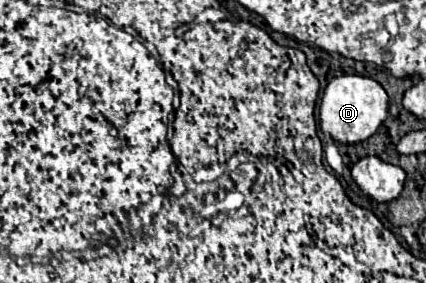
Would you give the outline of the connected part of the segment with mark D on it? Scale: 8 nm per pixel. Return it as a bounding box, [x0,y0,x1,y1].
[320,75,388,143]

